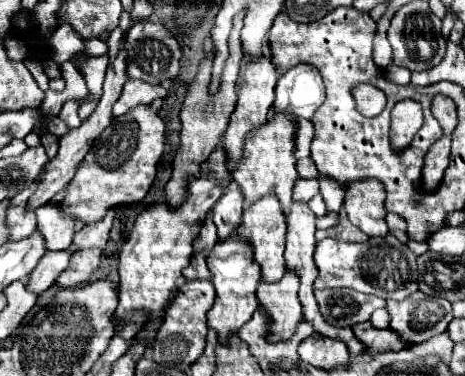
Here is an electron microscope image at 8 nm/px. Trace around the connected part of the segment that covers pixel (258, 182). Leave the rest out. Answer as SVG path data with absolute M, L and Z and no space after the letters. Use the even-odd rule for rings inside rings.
M270 115L268 123L262 129L256 129L248 135L248 141L244 145L244 157L236 165L236 171L232 173L246 203L256 203L264 195L274 193L284 212L286 214L289 212L294 181L298 179L294 167L296 159L292 157L294 133L296 133L296 119L292 119L292 115Z

